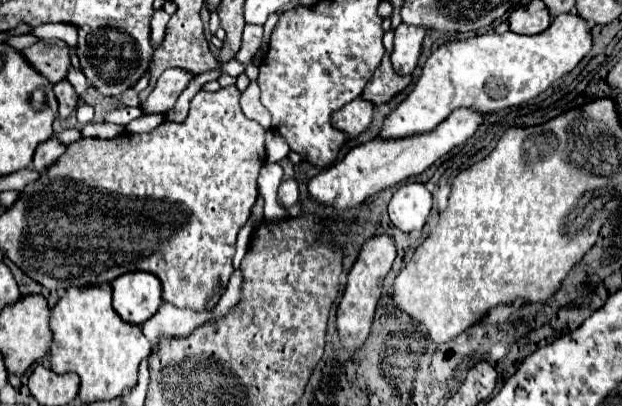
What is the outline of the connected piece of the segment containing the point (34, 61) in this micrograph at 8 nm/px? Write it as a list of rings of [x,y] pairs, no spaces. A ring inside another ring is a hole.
[[[38,41],[36,45],[22,49],[20,53],[28,61],[28,65],[50,83],[62,81],[68,73],[70,55],[64,41]]]

